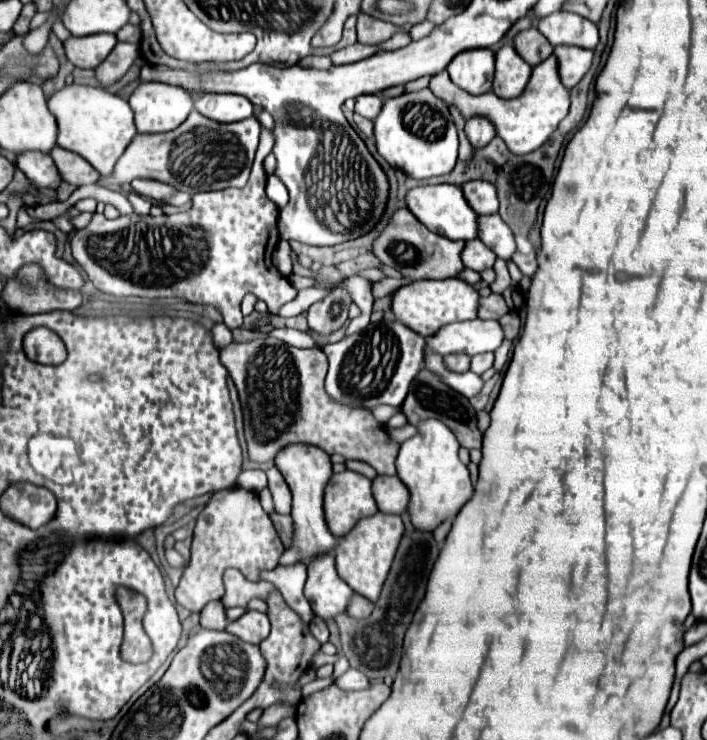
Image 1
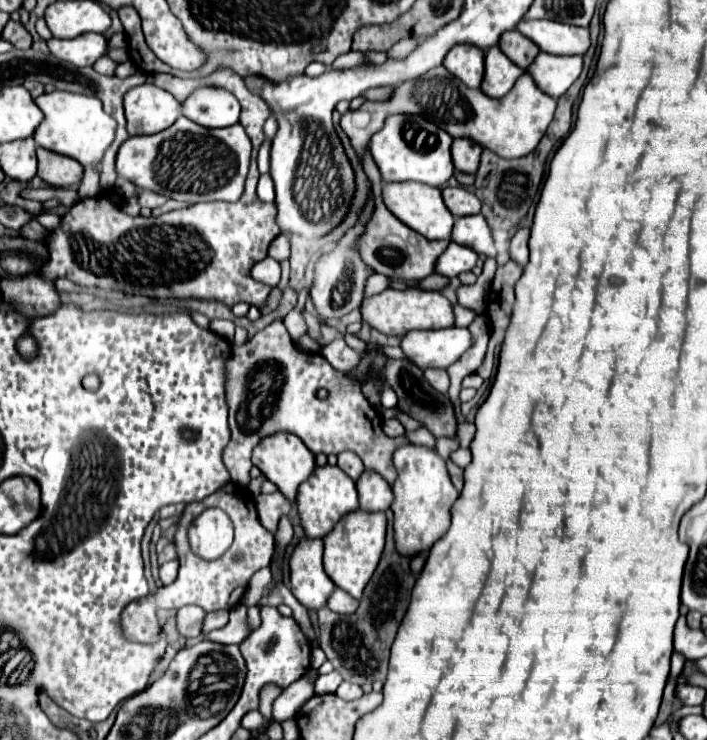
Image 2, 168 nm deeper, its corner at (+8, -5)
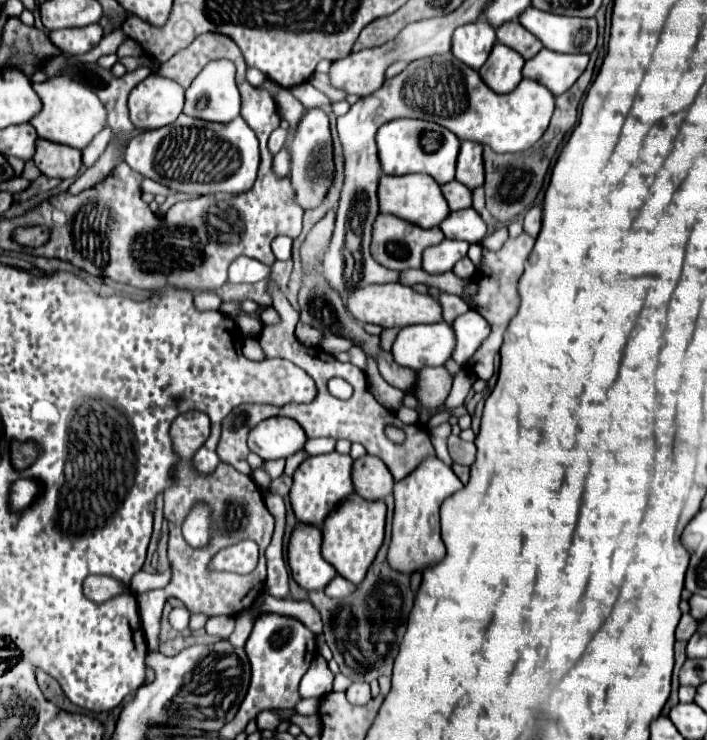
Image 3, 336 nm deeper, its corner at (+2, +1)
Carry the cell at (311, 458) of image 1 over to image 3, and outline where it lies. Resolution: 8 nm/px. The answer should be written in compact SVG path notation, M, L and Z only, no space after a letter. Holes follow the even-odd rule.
M270 417L260 421L248 435L248 447L262 459L280 459L304 449L306 433L290 417Z

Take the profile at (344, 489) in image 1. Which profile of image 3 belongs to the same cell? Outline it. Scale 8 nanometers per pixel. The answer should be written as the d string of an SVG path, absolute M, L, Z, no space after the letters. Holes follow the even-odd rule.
M336 451L326 453L326 455L308 455L300 467L292 475L292 489L290 489L290 503L294 509L294 515L302 523L312 523L320 527L326 519L326 515L350 493L354 493L352 487L352 457L350 455L340 455Z

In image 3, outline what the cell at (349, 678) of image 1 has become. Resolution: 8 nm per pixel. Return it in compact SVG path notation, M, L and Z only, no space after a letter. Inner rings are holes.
M352 683L350 687L348 687L348 691L346 691L346 697L348 697L348 701L352 703L352 705L366 705L372 697L370 697L370 687L368 687L368 683Z

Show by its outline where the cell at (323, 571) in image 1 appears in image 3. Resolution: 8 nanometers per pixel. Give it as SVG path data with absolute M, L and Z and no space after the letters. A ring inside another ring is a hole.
M306 523L294 527L288 543L288 565L294 581L306 591L324 589L336 577L336 569L324 561L320 545L322 531L318 527Z

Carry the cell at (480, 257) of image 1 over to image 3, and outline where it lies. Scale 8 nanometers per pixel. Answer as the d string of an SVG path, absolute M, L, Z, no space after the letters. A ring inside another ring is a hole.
M444 239L440 245L432 245L422 255L422 269L426 273L446 273L468 253L468 243Z

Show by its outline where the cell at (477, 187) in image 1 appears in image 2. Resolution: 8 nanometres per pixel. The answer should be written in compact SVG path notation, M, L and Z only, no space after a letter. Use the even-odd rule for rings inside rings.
M446 187L442 191L442 197L444 197L444 203L452 211L454 217L476 215L482 209L480 199L472 191L468 191L464 187Z

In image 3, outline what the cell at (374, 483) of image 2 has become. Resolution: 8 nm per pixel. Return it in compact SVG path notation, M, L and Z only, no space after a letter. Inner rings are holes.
M364 455L356 459L352 465L352 483L354 483L354 493L358 493L368 501L374 501L374 499L384 499L386 495L392 493L394 477L388 471L388 467L382 463L382 459Z

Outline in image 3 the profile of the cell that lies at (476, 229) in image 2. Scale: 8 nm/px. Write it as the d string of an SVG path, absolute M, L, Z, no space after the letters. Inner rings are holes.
M472 207L452 211L438 227L448 239L460 239L468 243L480 243L486 235L486 223Z

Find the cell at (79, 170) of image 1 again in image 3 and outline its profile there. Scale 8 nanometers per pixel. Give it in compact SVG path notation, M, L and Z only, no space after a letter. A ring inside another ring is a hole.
M36 139L36 153L32 159L46 177L58 179L76 177L82 167L82 153L78 149L46 139Z

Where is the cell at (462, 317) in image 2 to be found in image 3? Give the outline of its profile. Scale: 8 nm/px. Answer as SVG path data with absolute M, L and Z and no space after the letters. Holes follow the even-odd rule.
M440 293L438 303L442 307L442 319L446 323L452 323L452 319L456 319L458 315L462 315L462 313L466 313L470 309L460 297L450 295L450 293Z

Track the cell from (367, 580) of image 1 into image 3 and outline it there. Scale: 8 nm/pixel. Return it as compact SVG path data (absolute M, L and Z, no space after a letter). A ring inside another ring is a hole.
M352 493L348 499L340 503L340 507L332 509L328 519L322 525L322 557L334 565L338 575L352 581L354 585L364 579L364 571L368 571L374 561L382 541L384 541L384 521L386 521L386 505L384 501L366 501L360 495Z

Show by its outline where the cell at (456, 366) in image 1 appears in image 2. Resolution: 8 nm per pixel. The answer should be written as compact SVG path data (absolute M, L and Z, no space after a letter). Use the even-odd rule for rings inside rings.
M426 369L424 371L426 379L430 381L430 385L434 385L434 389L446 393L448 387L450 387L450 377L448 377L448 371L446 369Z

